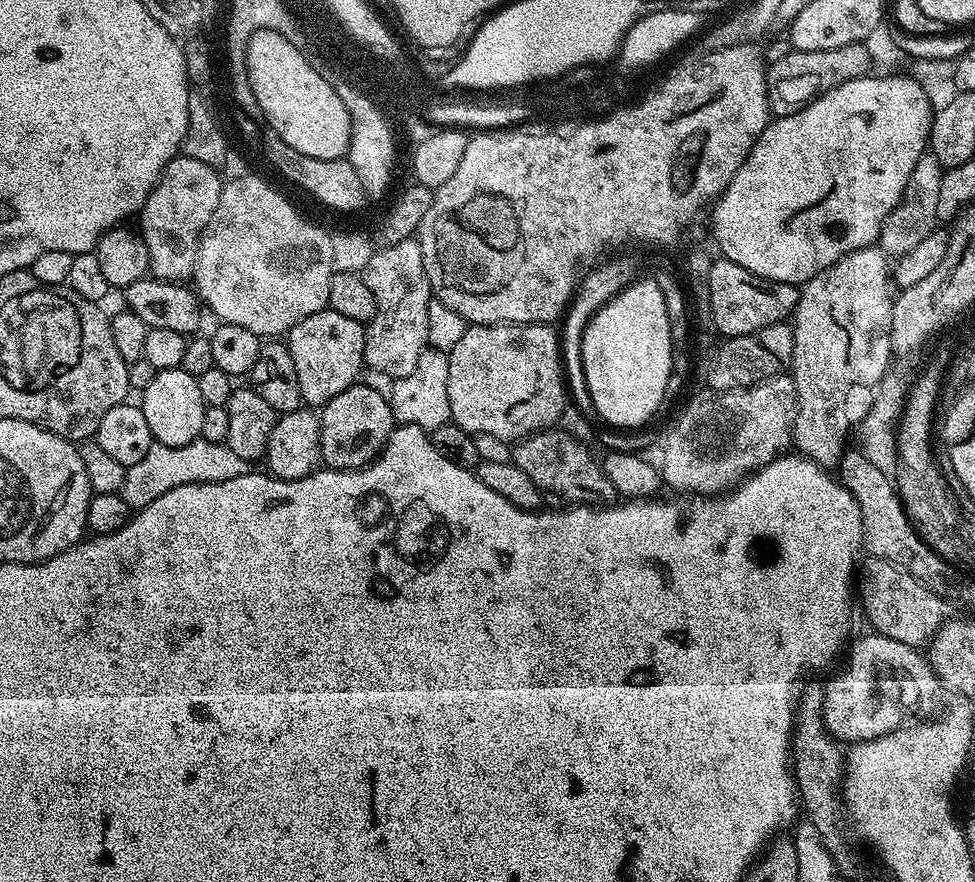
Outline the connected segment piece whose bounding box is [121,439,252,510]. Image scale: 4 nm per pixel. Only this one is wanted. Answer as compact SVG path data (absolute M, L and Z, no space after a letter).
M198 439L186 446L172 447L154 442L141 461L127 468L121 496L129 509L139 510L178 486L229 481L230 478L247 476L251 470L251 463L230 450L227 443Z

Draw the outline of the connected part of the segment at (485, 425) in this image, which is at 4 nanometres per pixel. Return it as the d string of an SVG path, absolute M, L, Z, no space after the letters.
M473 324L462 334L458 346L448 353L450 362L450 379L446 390L450 394L451 423L462 426L462 430L473 434L494 434L494 438L502 438L509 442L524 439L525 436L533 436L535 432L542 432L545 428L559 425L560 415L564 412L564 400L566 404L566 377L562 367L562 344L558 339L558 332L552 324Z

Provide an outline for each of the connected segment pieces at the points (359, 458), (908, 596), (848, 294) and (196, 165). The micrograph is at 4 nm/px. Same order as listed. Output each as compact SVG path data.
M363 382L351 384L338 398L330 398L328 404L319 409L320 417L320 458L325 469L333 472L355 472L371 464L385 446L388 445L388 439L392 437L393 428L397 427L398 421L392 413L392 405L389 400L382 398L382 394L370 390Z
M875 558L863 561L862 571L858 576L858 600L862 605L862 612L868 615L869 622L873 624L871 627L877 633L915 649L927 645L950 616L949 601L926 590L926 586L922 586L918 578L910 578L910 574L906 574L898 566Z
M873 246L846 253L800 288L800 301L790 317L794 330L794 358L790 375L798 394L792 444L799 455L808 457L822 468L832 470L839 465L846 451L844 443L850 440L850 433L862 422L862 418L866 418L872 401L878 395L876 387L888 368L888 359L894 356L894 296L888 293L888 284L890 288L890 257L879 246Z
M178 154L165 166L148 201L138 213L138 231L146 242L148 267L156 279L184 282L195 273L200 236L214 218L214 210L218 210L222 187L220 175L217 169L206 166L206 162L183 154Z

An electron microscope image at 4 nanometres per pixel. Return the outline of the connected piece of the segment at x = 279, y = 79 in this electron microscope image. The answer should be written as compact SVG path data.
M257 27L248 37L245 64L264 120L283 142L310 158L338 159L347 153L352 123L342 98L282 34Z

